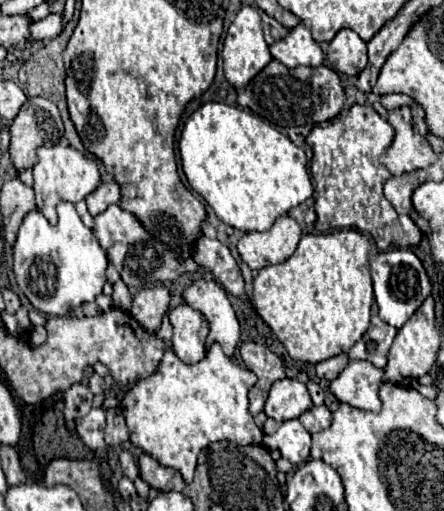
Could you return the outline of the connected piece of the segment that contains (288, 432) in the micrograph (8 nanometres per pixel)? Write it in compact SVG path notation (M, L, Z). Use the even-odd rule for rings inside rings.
M286 420L276 430L276 434L266 436L264 444L270 448L278 448L282 458L292 464L302 464L310 456L310 434L304 430L300 420Z

